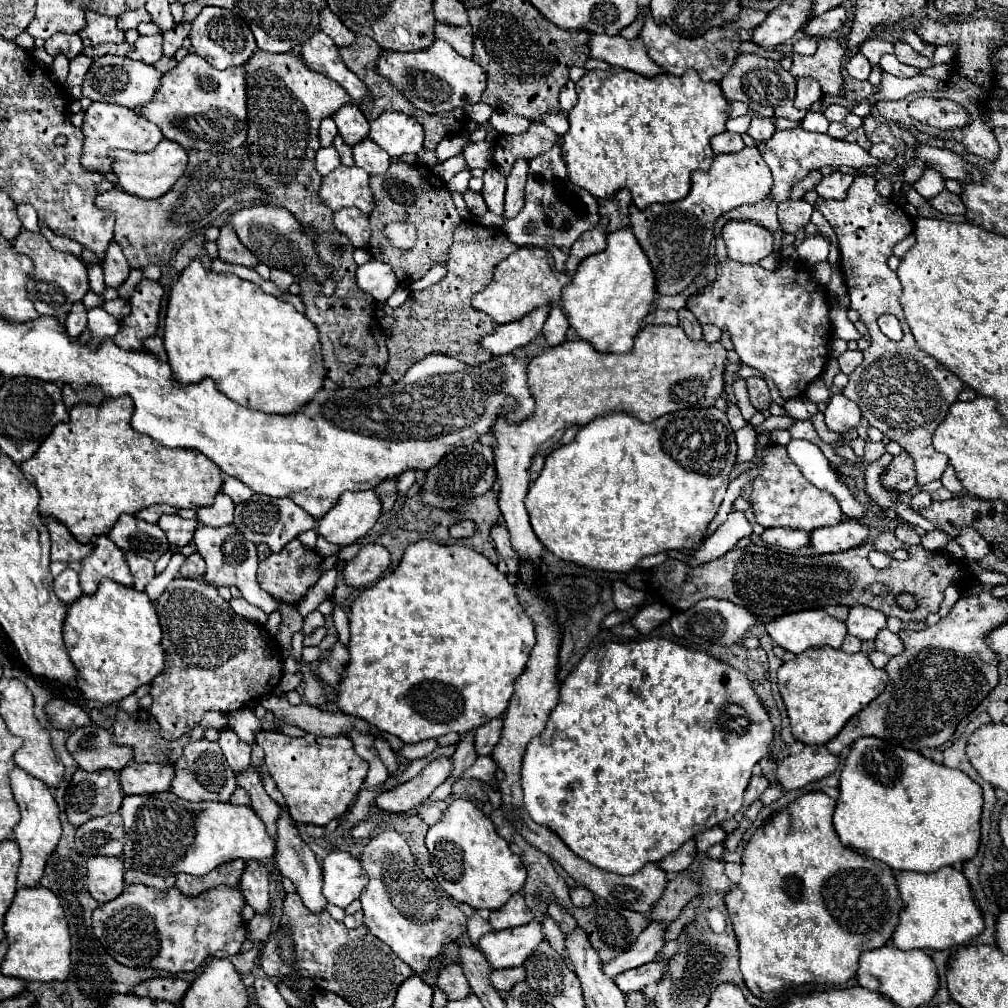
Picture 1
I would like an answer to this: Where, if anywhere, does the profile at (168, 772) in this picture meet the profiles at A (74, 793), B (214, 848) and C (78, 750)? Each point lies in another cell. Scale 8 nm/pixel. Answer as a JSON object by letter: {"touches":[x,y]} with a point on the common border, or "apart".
{"A":{"touches":[120,784]},"B":{"touches":[147,793]},"C":{"touches":[126,765]}}

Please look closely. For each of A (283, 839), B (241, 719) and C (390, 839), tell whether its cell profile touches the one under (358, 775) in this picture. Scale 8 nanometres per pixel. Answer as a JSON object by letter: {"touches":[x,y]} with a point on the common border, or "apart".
{"A":{"touches":[289,813]},"B":{"touches":[254,736]},"C":"apart"}

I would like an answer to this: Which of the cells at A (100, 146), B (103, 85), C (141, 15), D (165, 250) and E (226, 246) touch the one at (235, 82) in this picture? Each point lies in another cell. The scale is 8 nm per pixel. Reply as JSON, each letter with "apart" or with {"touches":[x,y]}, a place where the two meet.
{"A":{"touches":[150,121]},"B":{"touches":[154,94]},"C":"apart","D":{"touches":[199,149]},"E":"apart"}

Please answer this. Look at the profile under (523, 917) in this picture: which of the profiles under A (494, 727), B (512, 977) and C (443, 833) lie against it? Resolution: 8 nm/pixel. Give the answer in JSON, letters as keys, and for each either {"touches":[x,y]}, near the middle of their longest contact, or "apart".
{"A":"apart","B":"apart","C":{"touches":[506,902]}}

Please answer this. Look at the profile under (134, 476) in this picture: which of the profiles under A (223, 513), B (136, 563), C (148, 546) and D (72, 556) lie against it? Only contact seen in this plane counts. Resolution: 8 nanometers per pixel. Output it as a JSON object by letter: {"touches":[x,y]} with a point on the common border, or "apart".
{"A":{"touches":[211,501]},"B":"apart","C":{"touches":[118,518]},"D":{"touches":[68,530]}}

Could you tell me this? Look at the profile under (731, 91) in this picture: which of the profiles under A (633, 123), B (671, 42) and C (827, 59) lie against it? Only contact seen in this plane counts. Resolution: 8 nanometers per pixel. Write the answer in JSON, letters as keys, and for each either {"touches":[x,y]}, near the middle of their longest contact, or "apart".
{"A":{"touches":[723,93]},"B":{"touches":[729,69]},"C":{"touches":[791,75]}}

